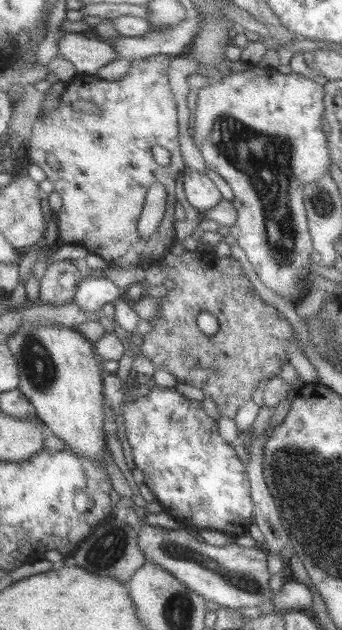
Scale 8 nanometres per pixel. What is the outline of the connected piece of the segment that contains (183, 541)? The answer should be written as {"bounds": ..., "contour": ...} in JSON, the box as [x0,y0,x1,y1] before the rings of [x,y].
{"bounds":[138,526,273,614],"contour":[[[139,526],[138,548],[146,555],[146,562],[158,564],[177,577],[190,591],[201,595],[205,601],[213,601],[224,608],[242,608],[258,606],[264,614],[271,614],[273,603],[268,582],[271,574],[268,571],[267,551],[259,545],[248,548],[239,547],[234,542],[226,547],[215,547],[194,537],[191,529],[180,530]]]}

